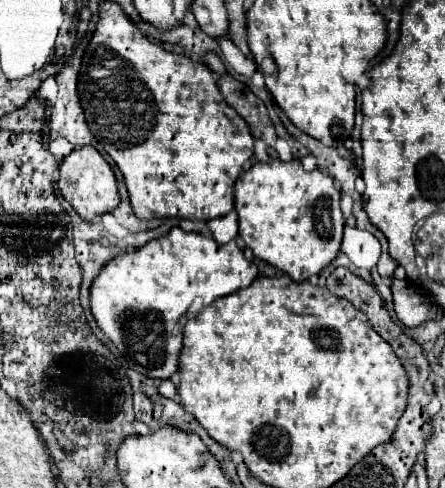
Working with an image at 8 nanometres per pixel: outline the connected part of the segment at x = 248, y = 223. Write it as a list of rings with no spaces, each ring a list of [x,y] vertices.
[[[279,158],[257,162],[247,172],[243,172],[235,184],[235,210],[239,214],[239,238],[245,242],[253,254],[279,270],[287,272],[295,282],[303,282],[321,268],[331,264],[341,248],[345,218],[339,208],[339,190],[335,180],[321,168],[305,170],[301,160],[283,162]]]

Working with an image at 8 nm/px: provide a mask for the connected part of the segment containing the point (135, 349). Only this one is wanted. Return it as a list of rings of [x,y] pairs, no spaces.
[[[171,228],[165,236],[155,238],[131,252],[123,252],[101,266],[89,292],[91,312],[99,330],[115,344],[117,352],[123,358],[131,360],[137,356],[137,368],[131,370],[145,374],[149,378],[163,380],[177,372],[177,354],[183,346],[181,330],[191,302],[197,296],[201,296],[205,304],[211,304],[217,298],[223,298],[225,294],[233,294],[245,288],[257,276],[259,276],[257,262],[247,260],[235,240],[219,244],[211,236],[203,236],[199,232],[185,232],[181,228]]]

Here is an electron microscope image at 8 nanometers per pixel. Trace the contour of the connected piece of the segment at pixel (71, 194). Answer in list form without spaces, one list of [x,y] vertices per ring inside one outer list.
[[[83,146],[83,148],[75,148],[73,152],[69,152],[63,158],[59,172],[61,172],[61,176],[57,180],[59,194],[85,220],[95,220],[97,216],[101,216],[103,212],[111,212],[119,204],[115,174],[113,174],[111,166],[105,162],[105,158],[93,146]]]

